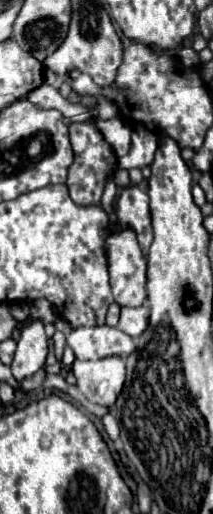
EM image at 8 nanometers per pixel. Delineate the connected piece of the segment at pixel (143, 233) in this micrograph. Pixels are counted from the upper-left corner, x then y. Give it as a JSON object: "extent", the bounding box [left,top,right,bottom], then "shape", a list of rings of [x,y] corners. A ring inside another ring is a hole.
{"extent":[117,186,153,252],"shape":[[[137,186],[123,188],[117,198],[117,218],[121,228],[129,228],[137,234],[141,250],[147,252],[153,242],[147,192],[143,192]]]}

